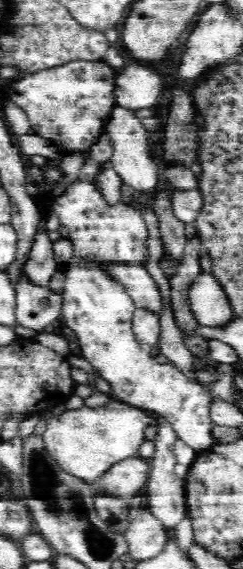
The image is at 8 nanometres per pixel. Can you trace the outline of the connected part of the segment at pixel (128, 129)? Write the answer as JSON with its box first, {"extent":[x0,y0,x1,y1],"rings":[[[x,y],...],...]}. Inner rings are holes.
{"extent":[105,104,159,194],"rings":[[[114,104],[107,114],[105,127],[113,145],[113,154],[110,158],[113,168],[124,180],[124,184],[134,186],[138,194],[156,191],[159,179],[157,165],[149,155],[149,138],[142,120],[137,117],[134,110]]]}

